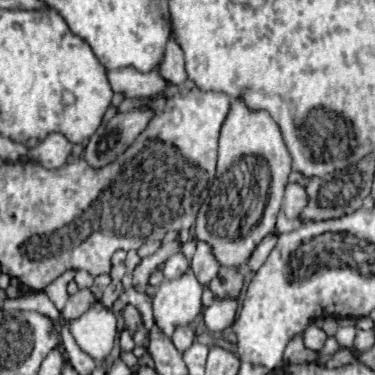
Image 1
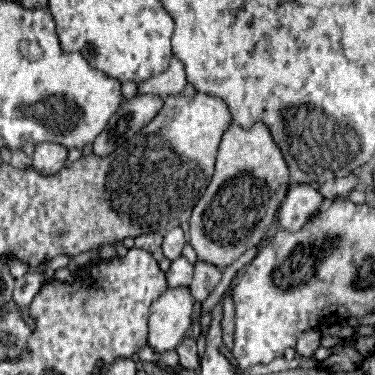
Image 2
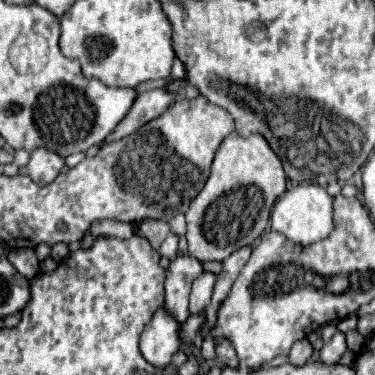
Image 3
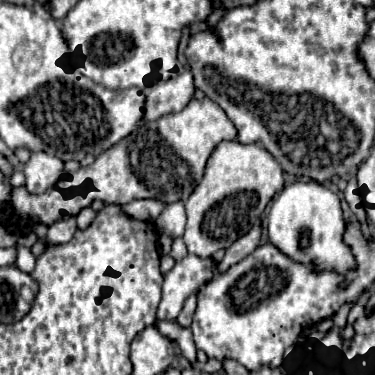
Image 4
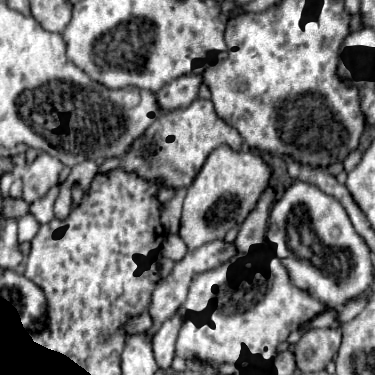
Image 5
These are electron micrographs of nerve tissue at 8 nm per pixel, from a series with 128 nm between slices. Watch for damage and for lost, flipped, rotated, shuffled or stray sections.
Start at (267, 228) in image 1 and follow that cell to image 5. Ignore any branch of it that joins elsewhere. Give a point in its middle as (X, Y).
(231, 183)

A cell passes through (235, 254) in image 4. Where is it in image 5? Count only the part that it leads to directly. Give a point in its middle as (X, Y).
(251, 238)

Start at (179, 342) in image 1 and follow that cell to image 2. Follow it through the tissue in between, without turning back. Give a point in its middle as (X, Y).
(187, 350)

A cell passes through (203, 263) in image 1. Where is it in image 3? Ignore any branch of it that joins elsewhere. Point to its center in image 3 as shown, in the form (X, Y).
(200, 298)

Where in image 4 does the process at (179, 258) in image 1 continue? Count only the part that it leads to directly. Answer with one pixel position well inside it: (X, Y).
(189, 276)

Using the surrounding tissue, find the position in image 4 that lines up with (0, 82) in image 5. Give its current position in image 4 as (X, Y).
(0, 82)

